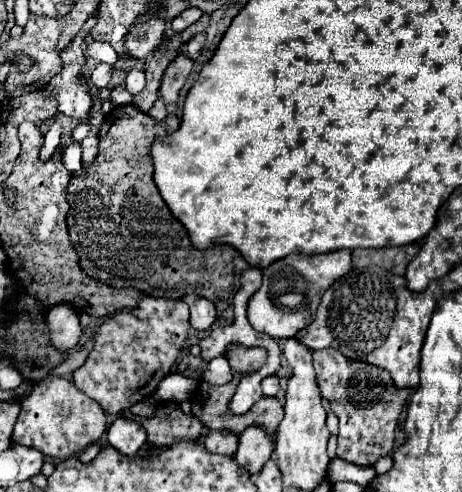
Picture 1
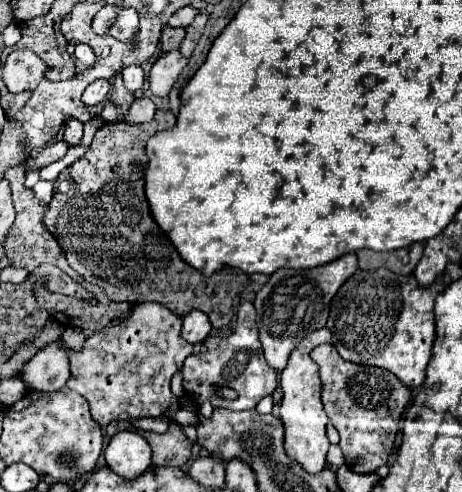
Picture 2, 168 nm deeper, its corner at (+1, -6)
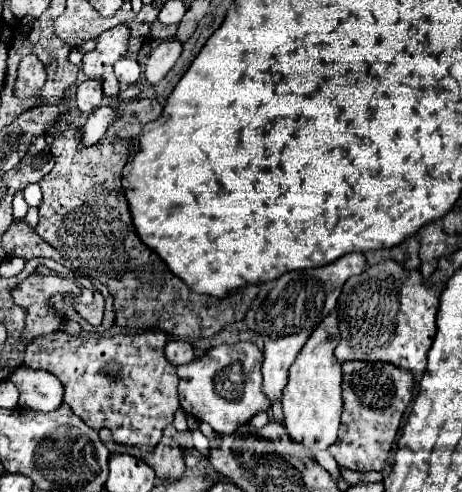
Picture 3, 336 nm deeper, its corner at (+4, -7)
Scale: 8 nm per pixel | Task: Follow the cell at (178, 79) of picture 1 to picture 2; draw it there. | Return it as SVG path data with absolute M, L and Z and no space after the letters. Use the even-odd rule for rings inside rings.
M170 50L170 52L162 52L156 62L150 68L148 74L148 82L150 82L150 90L154 96L168 96L172 84L176 82L180 70L188 64L188 58L184 58L180 54L180 50Z

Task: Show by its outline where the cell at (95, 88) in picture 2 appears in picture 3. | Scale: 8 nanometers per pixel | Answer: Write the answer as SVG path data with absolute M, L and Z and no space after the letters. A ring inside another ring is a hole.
M89 79L77 87L77 107L83 113L95 111L103 103L103 89L97 79Z

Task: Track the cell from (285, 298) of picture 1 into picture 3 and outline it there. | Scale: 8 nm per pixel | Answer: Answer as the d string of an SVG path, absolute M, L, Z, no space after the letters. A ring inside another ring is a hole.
M347 253L331 265L323 265L317 269L293 271L285 273L275 281L275 287L269 291L265 301L261 303L255 323L257 331L263 337L263 391L275 401L281 397L281 389L287 383L287 369L295 361L303 343L309 339L311 331L333 311L341 287L353 275L359 275L365 269L363 253Z

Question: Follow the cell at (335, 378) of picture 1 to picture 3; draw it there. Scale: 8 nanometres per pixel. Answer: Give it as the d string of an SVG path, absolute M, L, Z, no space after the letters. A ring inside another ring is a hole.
M347 361L343 363L343 417L339 439L329 447L335 461L353 471L381 471L385 467L391 445L397 437L401 417L413 397L413 375L391 363L367 363Z

